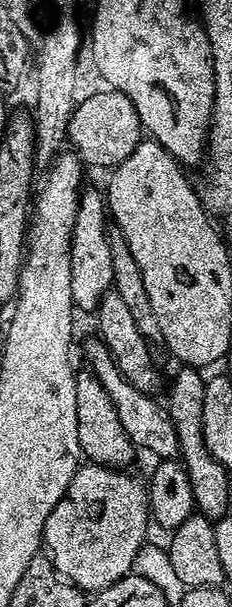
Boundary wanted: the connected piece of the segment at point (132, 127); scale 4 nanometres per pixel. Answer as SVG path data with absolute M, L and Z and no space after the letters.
M105 90L94 92L90 97L79 99L71 114L68 140L83 165L110 164L117 166L136 150L136 146L144 139L144 129L140 122L140 114L136 114L136 106L132 98L123 92Z

